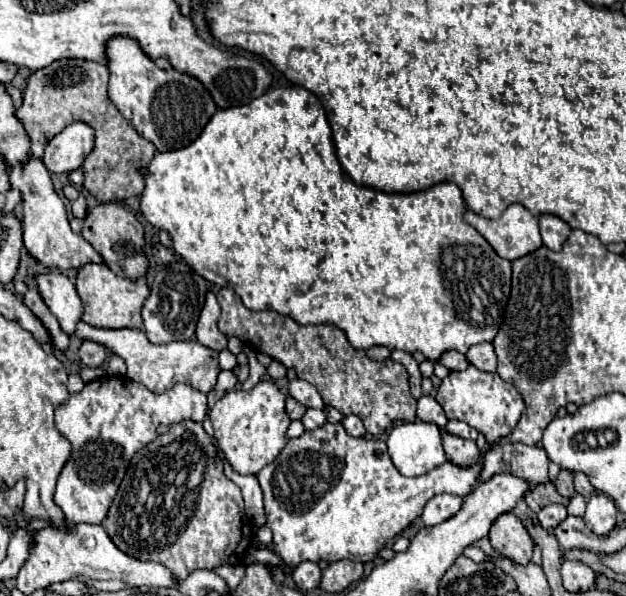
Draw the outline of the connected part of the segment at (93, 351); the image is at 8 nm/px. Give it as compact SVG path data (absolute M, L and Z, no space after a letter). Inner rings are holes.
M83 341L79 347L79 357L85 367L101 367L107 359L107 349L95 341Z

